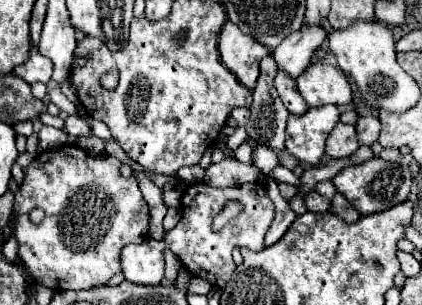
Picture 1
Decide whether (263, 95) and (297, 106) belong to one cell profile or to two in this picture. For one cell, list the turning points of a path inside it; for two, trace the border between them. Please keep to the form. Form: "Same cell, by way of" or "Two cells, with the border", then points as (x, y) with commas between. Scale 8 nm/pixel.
Two cells, with the border (279, 69), (274, 80), (274, 86), (276, 87), (276, 90), (278, 91), (280, 98), (282, 98), (282, 102), (290, 111), (290, 114)

